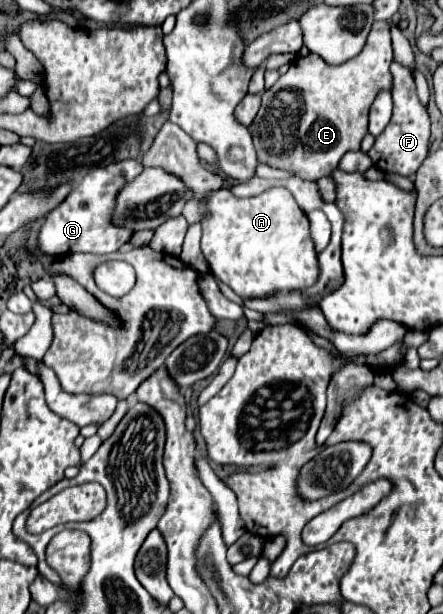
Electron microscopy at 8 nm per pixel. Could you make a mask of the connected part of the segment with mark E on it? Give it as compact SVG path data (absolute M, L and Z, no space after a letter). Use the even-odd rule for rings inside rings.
M375 22L361 54L341 66L329 66L317 54L291 62L291 68L261 94L263 104L249 128L259 162L319 180L337 168L345 152L359 150L377 90L391 90L389 28L389 22Z

